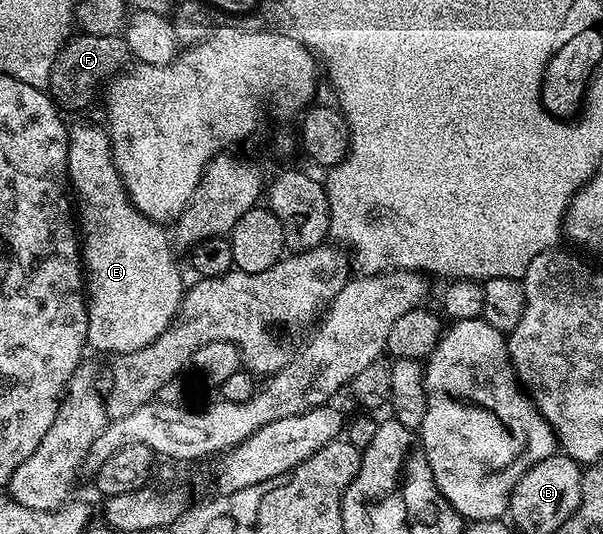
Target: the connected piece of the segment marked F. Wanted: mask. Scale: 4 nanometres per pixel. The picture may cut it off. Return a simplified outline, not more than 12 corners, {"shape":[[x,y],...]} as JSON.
{"shape":[[76,33],[54,57],[47,90],[80,111],[130,63],[119,34]]}

